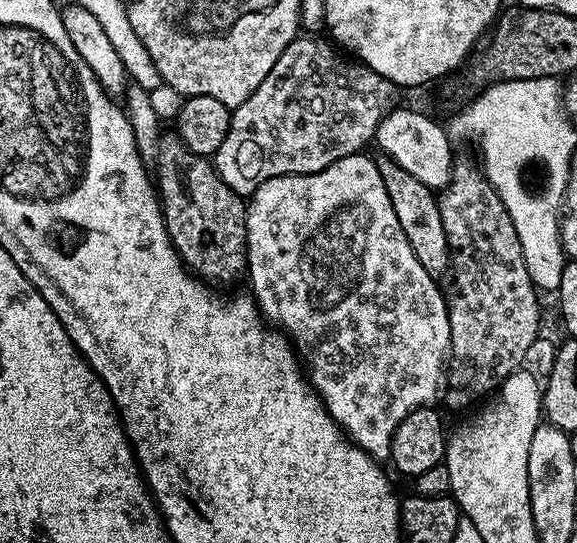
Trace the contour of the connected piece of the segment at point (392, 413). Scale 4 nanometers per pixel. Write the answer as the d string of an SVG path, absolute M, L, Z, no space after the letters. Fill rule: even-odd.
M362 151L353 153L324 167L324 171L319 173L293 173L287 177L273 177L268 179L268 183L260 183L257 191L248 198L246 206L246 263L248 277L250 273L249 292L263 318L285 333L292 342L304 362L304 372L310 384L318 392L332 419L341 425L342 432L368 456L379 463L386 463L390 460L392 435L399 423L414 410L433 406L434 400L437 397L439 400L443 392L450 352L450 314L447 298L438 290L439 282L428 275L420 259L416 259L416 251L412 251L412 243L408 243L408 235L404 235L404 227L400 227L400 219L396 219L396 211L392 211L392 199L388 195L388 187L384 187L377 160L365 155Z

